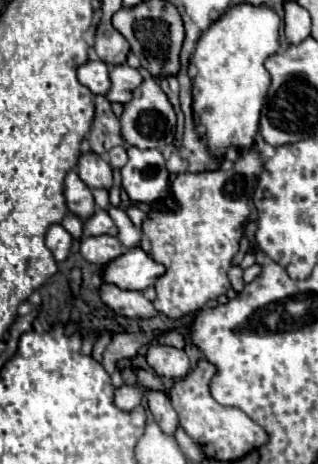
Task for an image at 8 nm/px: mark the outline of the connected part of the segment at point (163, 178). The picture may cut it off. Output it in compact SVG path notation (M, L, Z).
M128 147L128 163L120 169L122 171L122 187L126 189L128 197L138 203L166 203L168 209L174 209L174 201L168 195L168 169L164 157L158 149L136 149Z

